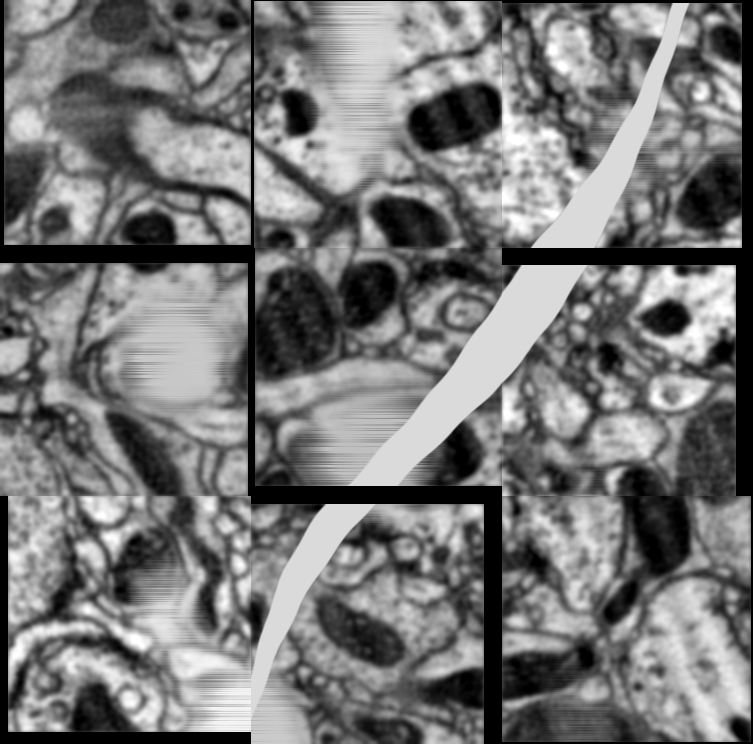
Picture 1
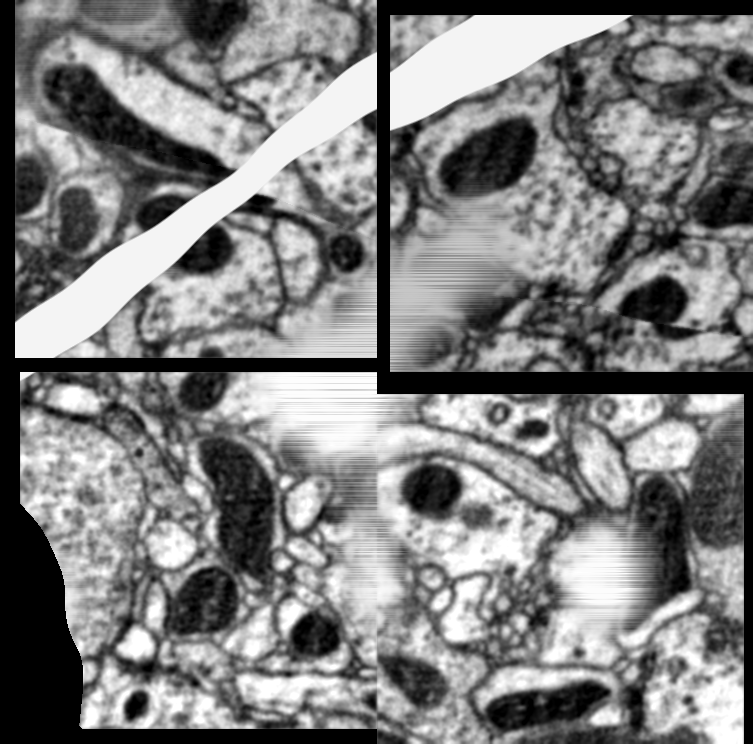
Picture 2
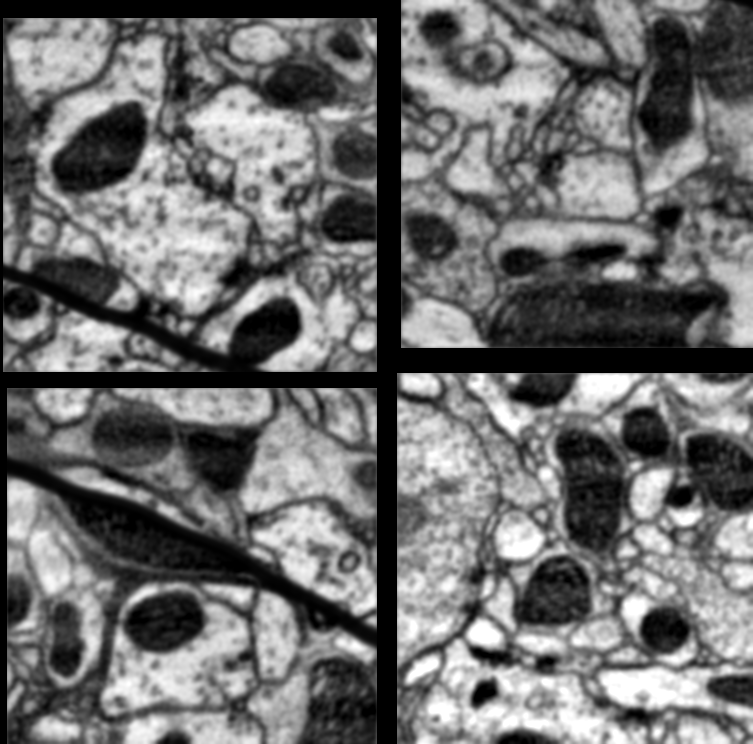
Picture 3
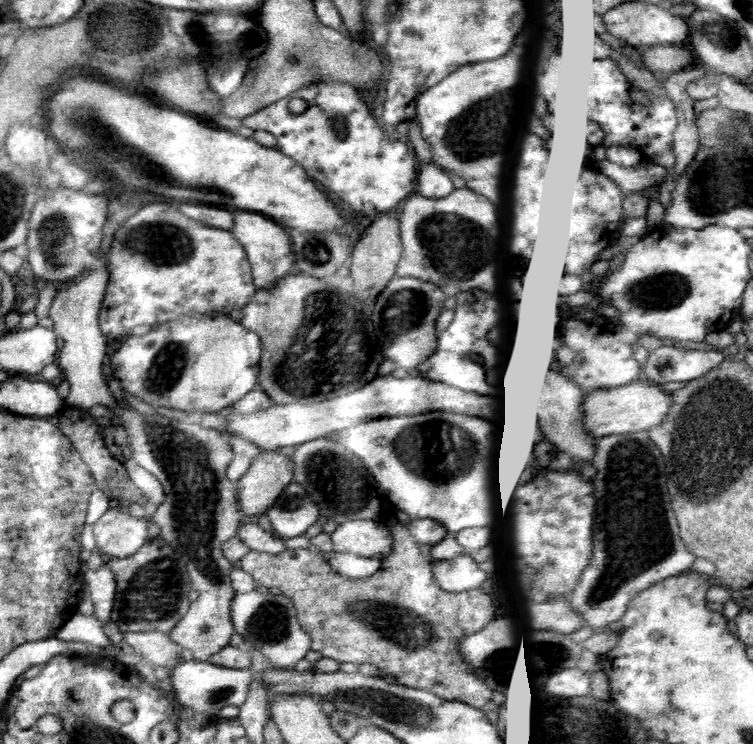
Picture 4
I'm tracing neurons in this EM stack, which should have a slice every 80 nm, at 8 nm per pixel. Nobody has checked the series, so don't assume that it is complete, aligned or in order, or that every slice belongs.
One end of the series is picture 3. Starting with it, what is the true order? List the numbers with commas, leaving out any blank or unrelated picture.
3, 2, 4, 1

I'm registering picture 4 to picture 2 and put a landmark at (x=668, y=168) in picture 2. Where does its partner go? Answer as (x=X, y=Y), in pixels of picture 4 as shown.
(x=653, y=144)

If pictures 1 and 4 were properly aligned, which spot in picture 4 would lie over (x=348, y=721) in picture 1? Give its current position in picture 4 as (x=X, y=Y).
(x=367, y=705)

